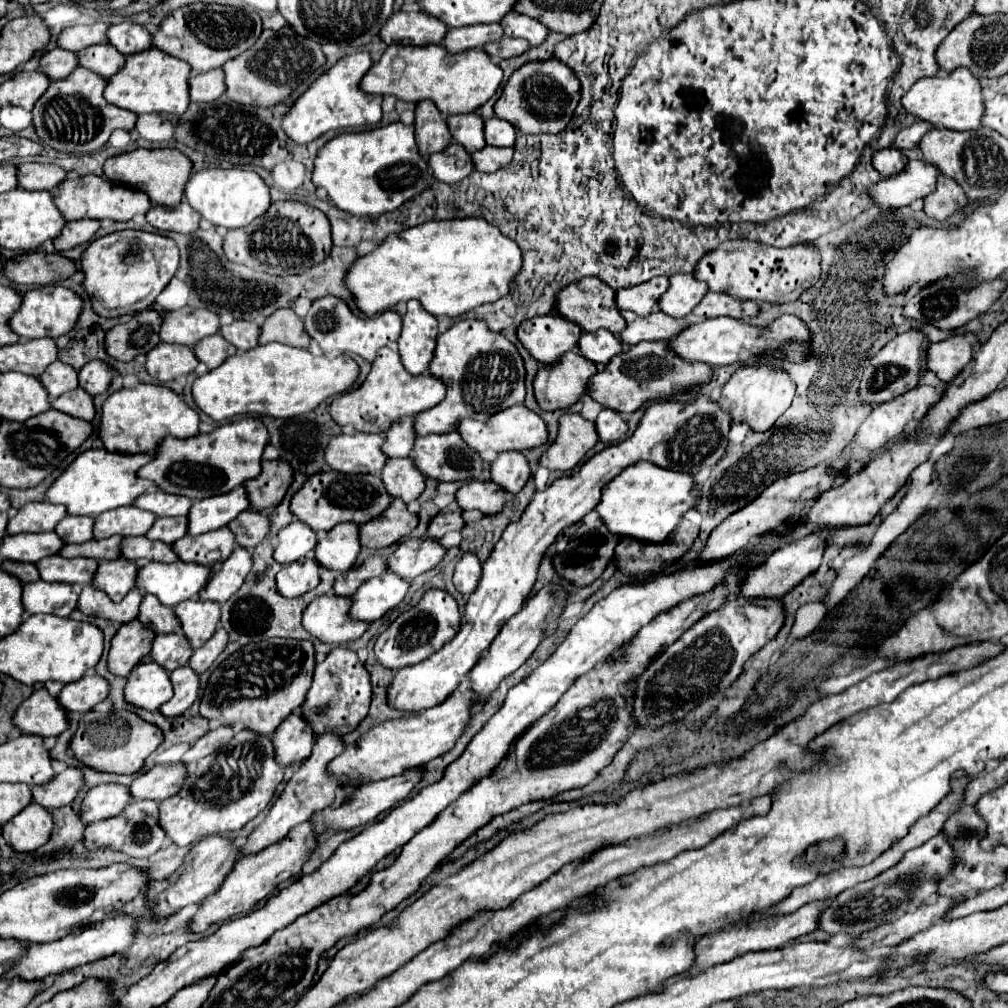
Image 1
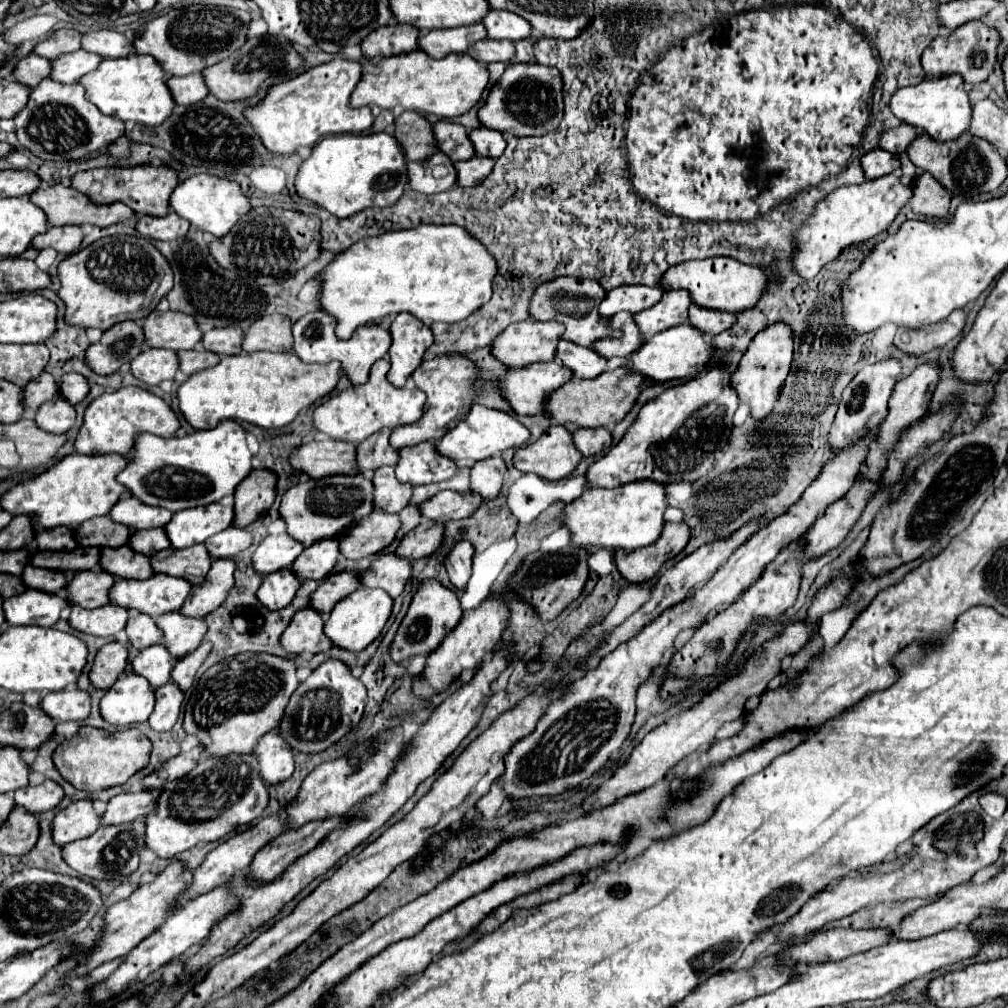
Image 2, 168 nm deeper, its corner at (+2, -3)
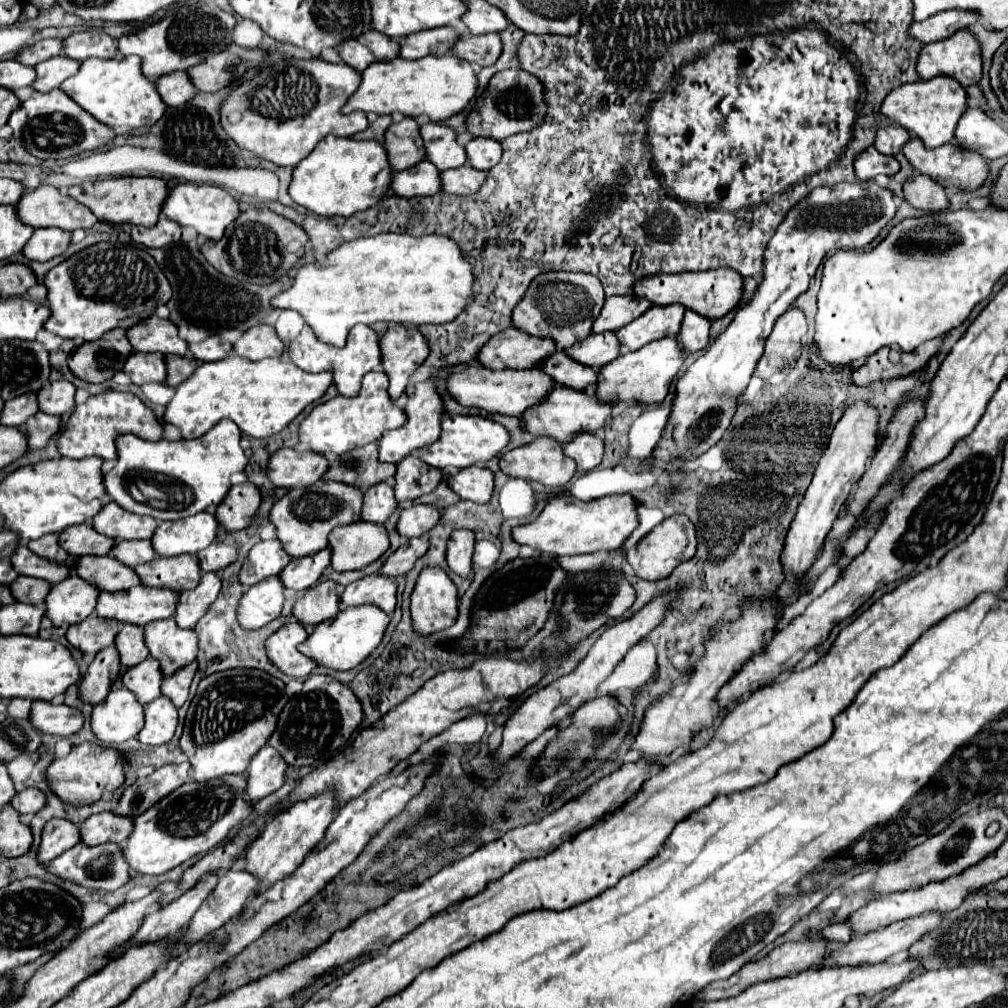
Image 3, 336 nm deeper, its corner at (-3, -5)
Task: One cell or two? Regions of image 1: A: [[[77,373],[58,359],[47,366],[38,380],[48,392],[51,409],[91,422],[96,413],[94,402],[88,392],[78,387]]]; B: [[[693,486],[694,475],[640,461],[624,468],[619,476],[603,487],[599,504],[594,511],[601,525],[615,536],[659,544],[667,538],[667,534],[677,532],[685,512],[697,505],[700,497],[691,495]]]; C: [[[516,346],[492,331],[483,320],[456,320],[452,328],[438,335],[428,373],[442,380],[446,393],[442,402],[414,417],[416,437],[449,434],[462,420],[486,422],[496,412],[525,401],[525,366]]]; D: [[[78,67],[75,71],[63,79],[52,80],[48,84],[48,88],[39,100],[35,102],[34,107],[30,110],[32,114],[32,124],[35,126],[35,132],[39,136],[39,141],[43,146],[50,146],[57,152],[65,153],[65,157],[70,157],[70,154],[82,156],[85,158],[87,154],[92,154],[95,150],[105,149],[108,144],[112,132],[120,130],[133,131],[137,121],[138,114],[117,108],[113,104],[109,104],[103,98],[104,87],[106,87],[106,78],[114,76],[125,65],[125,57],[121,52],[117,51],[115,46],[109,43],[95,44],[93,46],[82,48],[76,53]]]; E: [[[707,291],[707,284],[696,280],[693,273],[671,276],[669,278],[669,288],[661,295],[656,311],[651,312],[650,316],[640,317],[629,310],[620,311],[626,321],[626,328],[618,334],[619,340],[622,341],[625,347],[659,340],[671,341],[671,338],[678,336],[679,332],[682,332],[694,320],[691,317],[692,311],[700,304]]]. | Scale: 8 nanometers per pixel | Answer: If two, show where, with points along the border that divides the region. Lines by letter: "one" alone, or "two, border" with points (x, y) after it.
A: two, border (77, 387), (65, 391), (50, 401)
B: one
C: one
D: two, border (78, 67), (85, 67), (105, 79)
E: two, border (656, 309), (675, 318), (690, 316)

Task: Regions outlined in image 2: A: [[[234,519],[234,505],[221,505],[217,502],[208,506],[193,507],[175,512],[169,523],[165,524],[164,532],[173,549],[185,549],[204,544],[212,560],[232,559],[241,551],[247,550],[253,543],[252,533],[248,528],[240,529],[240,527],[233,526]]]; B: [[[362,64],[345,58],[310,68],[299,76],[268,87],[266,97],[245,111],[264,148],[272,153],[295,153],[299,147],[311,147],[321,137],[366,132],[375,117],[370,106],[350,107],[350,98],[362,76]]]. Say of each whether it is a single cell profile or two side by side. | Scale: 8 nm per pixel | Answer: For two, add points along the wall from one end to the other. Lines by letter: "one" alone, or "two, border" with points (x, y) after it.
A: two, border (232, 524), (214, 534), (204, 544)
B: one

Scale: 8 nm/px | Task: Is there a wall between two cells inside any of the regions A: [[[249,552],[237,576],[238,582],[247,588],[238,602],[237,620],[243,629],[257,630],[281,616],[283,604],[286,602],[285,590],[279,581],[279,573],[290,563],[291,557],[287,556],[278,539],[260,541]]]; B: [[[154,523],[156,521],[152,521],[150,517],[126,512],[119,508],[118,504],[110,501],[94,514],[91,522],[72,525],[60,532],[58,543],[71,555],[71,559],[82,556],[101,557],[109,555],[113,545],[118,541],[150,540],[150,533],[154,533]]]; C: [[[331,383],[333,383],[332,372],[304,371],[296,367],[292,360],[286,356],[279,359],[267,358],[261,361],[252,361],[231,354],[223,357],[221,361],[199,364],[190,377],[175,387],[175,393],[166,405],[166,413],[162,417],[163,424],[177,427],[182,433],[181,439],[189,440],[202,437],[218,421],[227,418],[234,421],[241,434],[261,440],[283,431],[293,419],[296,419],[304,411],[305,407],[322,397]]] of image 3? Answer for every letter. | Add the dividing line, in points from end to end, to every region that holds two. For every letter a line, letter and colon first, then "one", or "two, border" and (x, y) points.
A: two, border (278, 576), (268, 576), (247, 588)
B: two, border (87, 523), (102, 535), (109, 536), (117, 541)
C: one

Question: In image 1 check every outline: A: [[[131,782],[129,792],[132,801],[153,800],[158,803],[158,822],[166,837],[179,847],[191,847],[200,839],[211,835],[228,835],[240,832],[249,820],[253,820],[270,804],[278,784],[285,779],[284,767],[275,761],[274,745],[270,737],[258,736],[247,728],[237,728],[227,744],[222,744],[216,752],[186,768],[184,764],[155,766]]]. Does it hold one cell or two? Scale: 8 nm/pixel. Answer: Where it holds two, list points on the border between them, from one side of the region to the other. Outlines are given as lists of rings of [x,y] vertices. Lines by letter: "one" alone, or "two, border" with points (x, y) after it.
A: two, border (188, 768), (186, 778), (178, 791), (158, 803)

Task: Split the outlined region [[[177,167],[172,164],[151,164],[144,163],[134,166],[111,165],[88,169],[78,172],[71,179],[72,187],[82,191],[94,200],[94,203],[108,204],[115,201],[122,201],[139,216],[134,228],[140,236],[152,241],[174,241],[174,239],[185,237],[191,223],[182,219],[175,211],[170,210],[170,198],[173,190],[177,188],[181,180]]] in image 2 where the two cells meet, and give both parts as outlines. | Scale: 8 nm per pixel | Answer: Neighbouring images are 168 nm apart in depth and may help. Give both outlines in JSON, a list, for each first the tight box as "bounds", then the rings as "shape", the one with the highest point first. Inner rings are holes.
[{"bounds":[71,163,181,217],"shape":[[[144,163],[134,166],[111,165],[78,172],[71,179],[72,187],[82,191],[94,200],[94,203],[108,204],[122,201],[139,217],[151,215],[162,217],[170,212],[170,198],[181,180],[177,167],[172,164]]]},{"bounds":[134,210,191,242],"shape":[[[170,210],[167,215],[162,217],[140,216],[136,223],[134,228],[140,236],[144,236],[152,241],[160,240],[165,242],[185,237],[191,225],[187,219],[182,219],[173,210]]]}]

